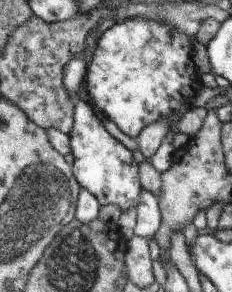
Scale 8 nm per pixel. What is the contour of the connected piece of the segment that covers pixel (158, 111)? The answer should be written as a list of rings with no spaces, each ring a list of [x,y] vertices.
[[[137,17],[124,20],[121,23],[115,23],[112,27],[109,27],[101,36],[97,42],[97,47],[94,50],[94,54],[90,57],[90,64],[88,67],[87,81],[85,95],[91,97],[94,100],[94,104],[109,118],[116,126],[125,134],[137,140],[138,136],[149,125],[161,122],[163,119],[169,119],[172,115],[178,115],[179,117],[185,117],[191,107],[191,100],[197,96],[197,92],[203,88],[203,82],[201,81],[201,74],[197,72],[197,66],[193,62],[193,37],[186,32],[180,31],[175,25],[171,23],[164,23],[159,19],[148,19],[143,17]]]

